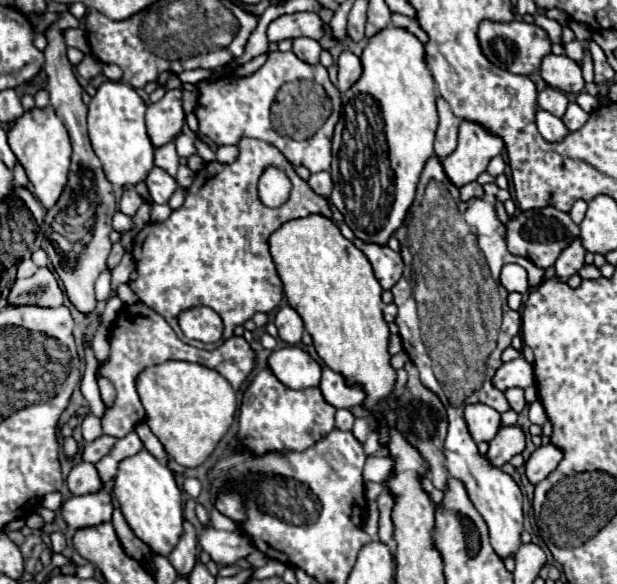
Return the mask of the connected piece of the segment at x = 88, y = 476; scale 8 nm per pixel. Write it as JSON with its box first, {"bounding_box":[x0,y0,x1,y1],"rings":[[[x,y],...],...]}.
{"bounding_box":[66,461,102,495],"rings":[[[84,461],[72,467],[66,483],[72,495],[86,495],[86,493],[96,493],[98,489],[102,489],[102,481],[98,477],[96,467]]]}

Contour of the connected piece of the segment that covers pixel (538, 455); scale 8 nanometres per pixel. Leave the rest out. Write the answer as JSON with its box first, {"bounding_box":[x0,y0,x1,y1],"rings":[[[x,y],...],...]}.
{"bounding_box":[526,445,562,485],"rings":[[[542,445],[542,447],[538,447],[532,455],[530,455],[530,459],[526,461],[526,477],[528,477],[528,481],[532,483],[532,485],[536,485],[536,483],[540,483],[542,479],[546,479],[554,469],[556,469],[556,465],[560,463],[560,459],[562,459],[562,453],[554,447],[554,445]]]}

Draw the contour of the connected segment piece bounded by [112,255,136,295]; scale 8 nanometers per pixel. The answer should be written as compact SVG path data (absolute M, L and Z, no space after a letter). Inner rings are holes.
M124 255L122 257L122 263L112 271L112 293L116 295L116 289L122 285L122 283L126 283L128 281L128 275L134 271L134 259L132 259L132 255Z

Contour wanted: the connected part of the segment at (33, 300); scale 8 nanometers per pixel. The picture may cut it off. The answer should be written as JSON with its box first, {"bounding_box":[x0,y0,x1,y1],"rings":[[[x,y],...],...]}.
{"bounding_box":[8,267,64,307],"rings":[[[42,267],[36,271],[36,275],[28,279],[16,279],[10,295],[8,305],[38,305],[38,307],[60,307],[64,299],[64,293],[58,287],[56,277],[50,273],[50,269]]]}

